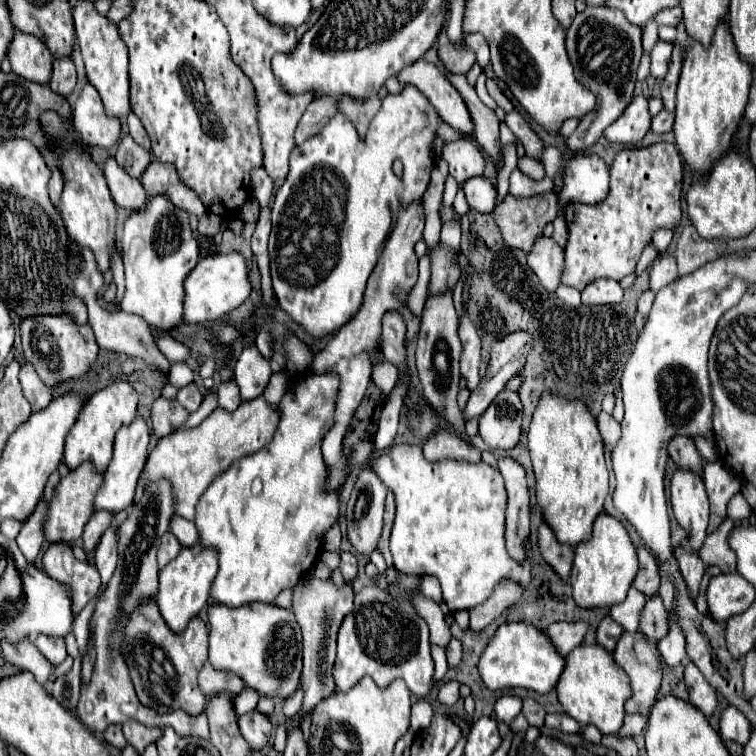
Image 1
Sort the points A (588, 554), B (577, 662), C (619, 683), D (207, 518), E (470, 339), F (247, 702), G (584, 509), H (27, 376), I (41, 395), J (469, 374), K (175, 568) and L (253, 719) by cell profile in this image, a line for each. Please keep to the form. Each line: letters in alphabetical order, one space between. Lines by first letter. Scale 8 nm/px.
A
B C
D
E J
F
G
H I
K
L

